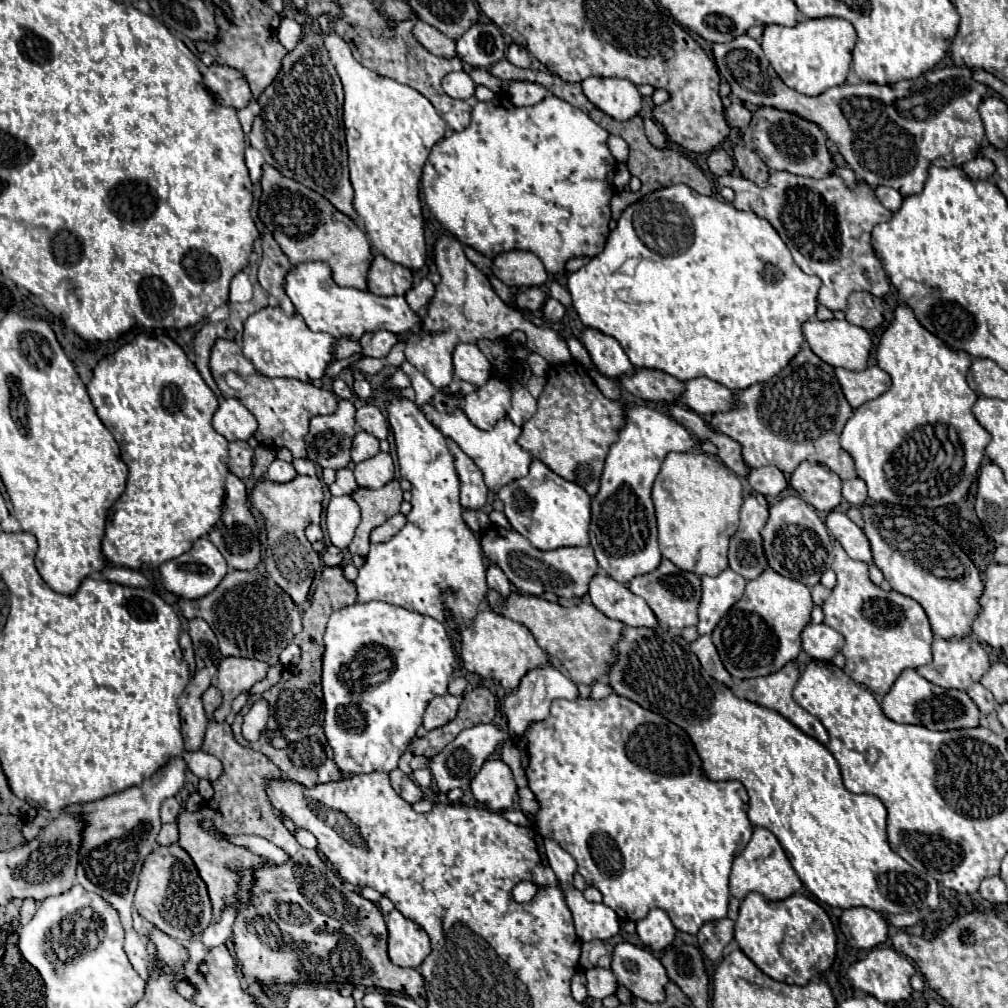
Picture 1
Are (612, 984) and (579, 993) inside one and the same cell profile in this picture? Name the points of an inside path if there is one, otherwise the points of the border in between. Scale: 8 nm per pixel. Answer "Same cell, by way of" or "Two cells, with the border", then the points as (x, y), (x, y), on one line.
Two cells, with the border (583, 969), (586, 976), (586, 987), (590, 999)

